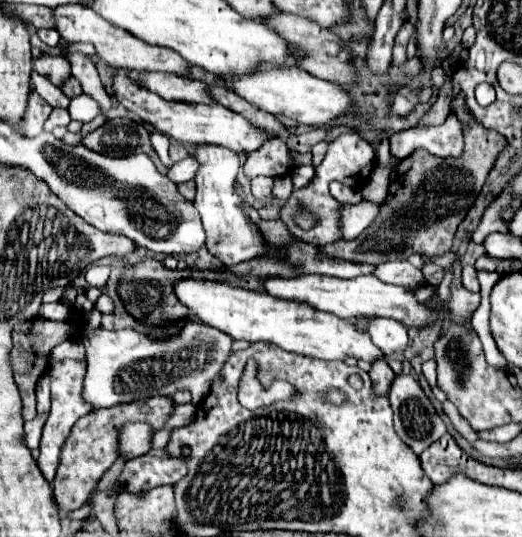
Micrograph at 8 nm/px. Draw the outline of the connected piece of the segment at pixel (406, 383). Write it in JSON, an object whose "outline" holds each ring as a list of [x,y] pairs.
{"outline":[[[397,374],[391,388],[389,388],[389,400],[393,400],[393,412],[395,412],[395,432],[399,434],[399,438],[415,452],[421,454],[421,450],[425,450],[427,446],[431,446],[435,440],[439,440],[445,432],[447,426],[443,422],[443,418],[439,416],[439,412],[433,408],[431,400],[425,396],[421,384],[407,374]]]}

